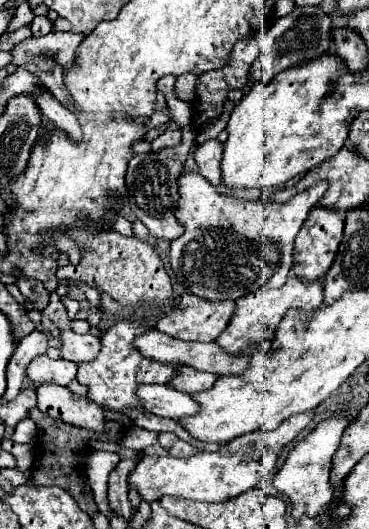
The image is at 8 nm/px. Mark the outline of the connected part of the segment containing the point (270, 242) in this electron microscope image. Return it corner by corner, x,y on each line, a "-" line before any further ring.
198,172
182,174
176,218
184,226
184,232
170,244
170,268
174,276
184,284
188,294
194,294
204,300
212,300
212,302
238,300
260,288
284,286
292,268
294,238
298,230
302,228
308,212
320,200
320,194
324,194
324,186
314,186
312,190
304,190
286,204
238,200
238,198
218,194
216,188
206,178
200,178

